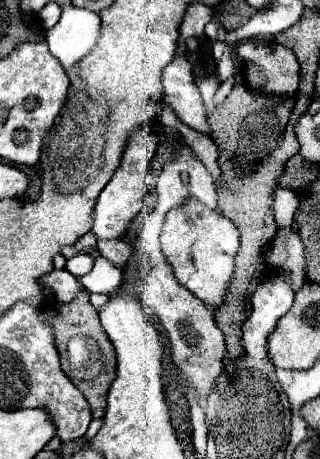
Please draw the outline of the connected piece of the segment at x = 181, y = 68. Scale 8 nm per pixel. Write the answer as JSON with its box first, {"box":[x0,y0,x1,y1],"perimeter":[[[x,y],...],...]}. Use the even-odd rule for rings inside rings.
{"box":[163,53,209,133],"perimeter":[[[175,53],[173,61],[163,69],[163,89],[163,101],[175,111],[181,123],[195,131],[209,133],[201,93],[195,85],[191,63],[185,53]]]}

